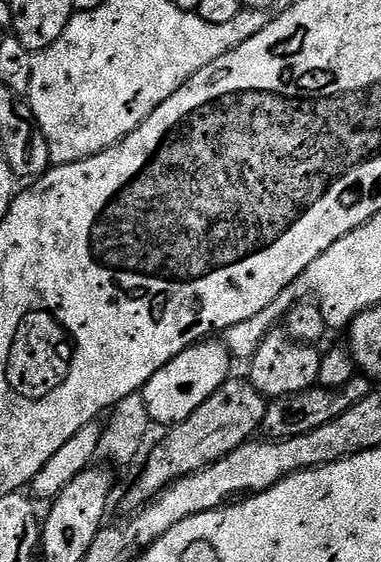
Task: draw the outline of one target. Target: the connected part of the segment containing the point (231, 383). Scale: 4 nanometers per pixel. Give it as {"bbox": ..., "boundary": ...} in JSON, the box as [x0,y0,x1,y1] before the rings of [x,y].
{"bbox":[131,379,268,506],"boundary":[[[235,379],[226,380],[210,398],[197,406],[197,410],[193,410],[193,414],[189,414],[189,418],[185,418],[185,422],[174,425],[168,431],[171,433],[152,450],[143,473],[131,488],[131,500],[135,506],[155,499],[173,481],[225,458],[225,454],[237,450],[237,446],[247,443],[262,429],[268,401],[251,385],[250,379]]]}

